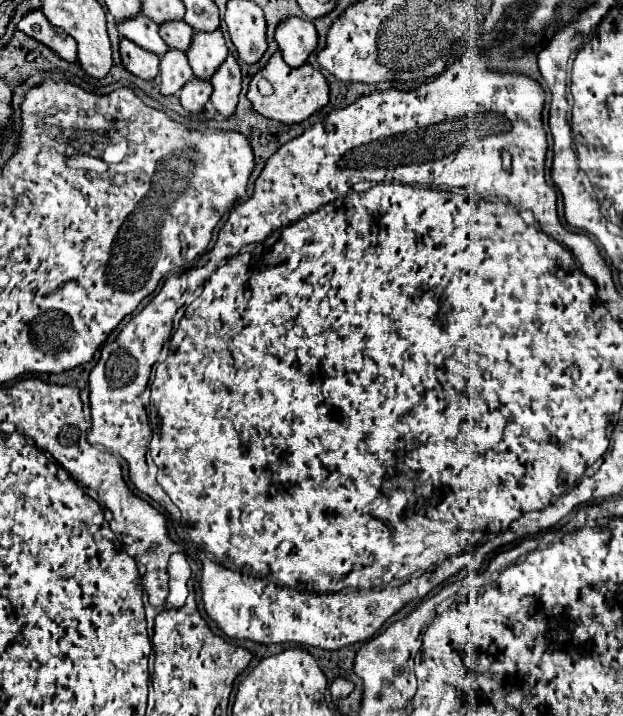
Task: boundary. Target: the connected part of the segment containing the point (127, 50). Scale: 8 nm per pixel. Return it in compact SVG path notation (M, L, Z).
M122 38L120 42L120 56L122 56L122 64L128 72L132 72L134 76L142 78L142 80L154 80L158 74L158 62L160 58L140 46L136 46L134 42Z

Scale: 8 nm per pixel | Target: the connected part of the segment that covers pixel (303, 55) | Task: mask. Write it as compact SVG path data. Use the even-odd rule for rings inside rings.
M288 18L276 30L276 42L288 66L300 68L318 46L318 32L310 20Z

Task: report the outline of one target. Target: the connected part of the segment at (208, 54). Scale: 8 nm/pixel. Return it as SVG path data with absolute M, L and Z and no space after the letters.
M194 32L192 46L186 56L194 76L198 80L210 80L228 56L222 32Z

